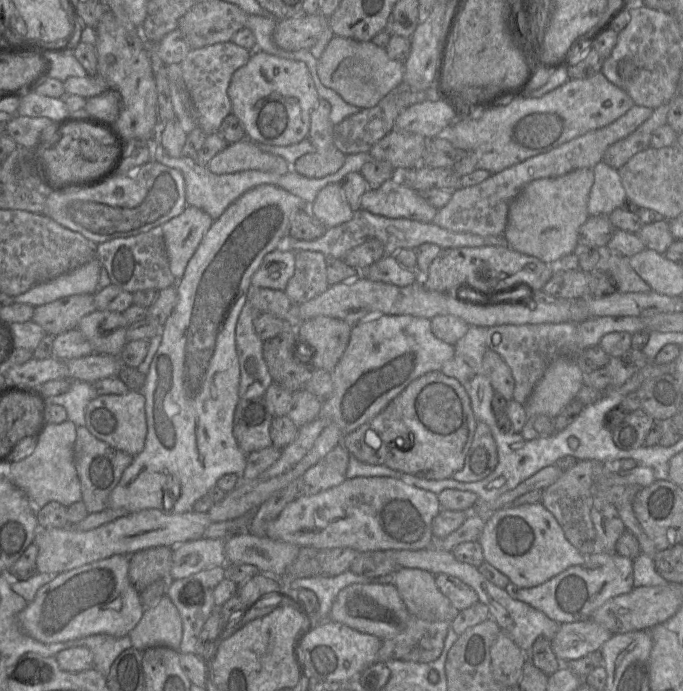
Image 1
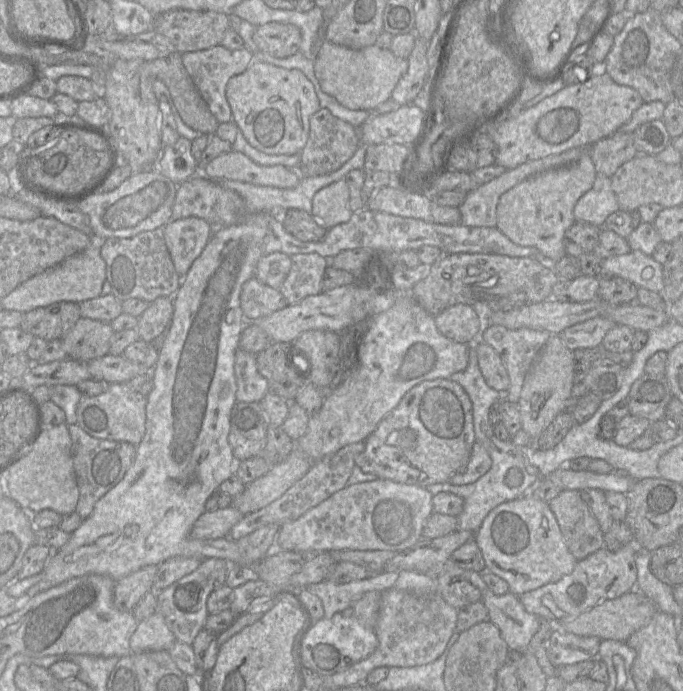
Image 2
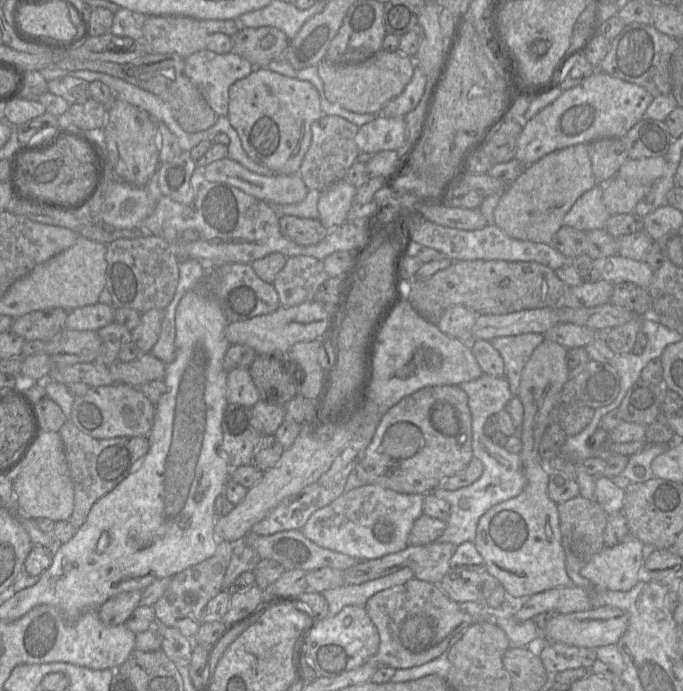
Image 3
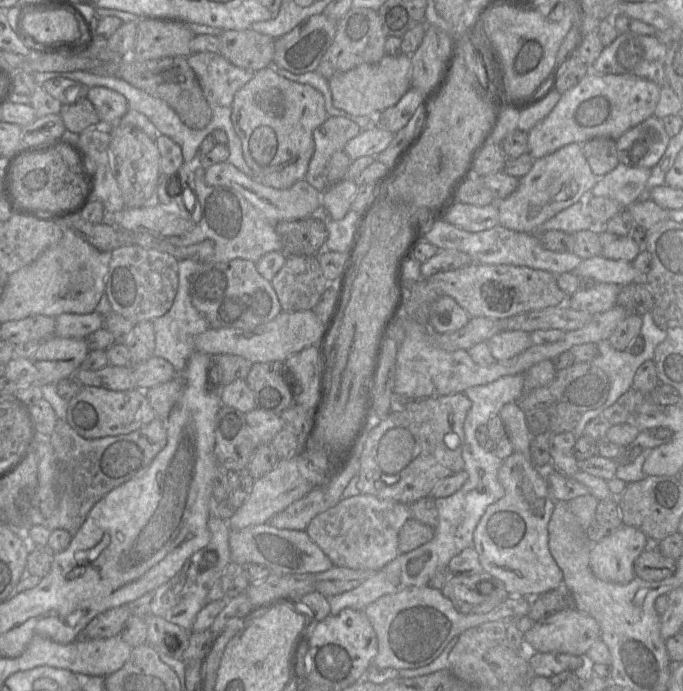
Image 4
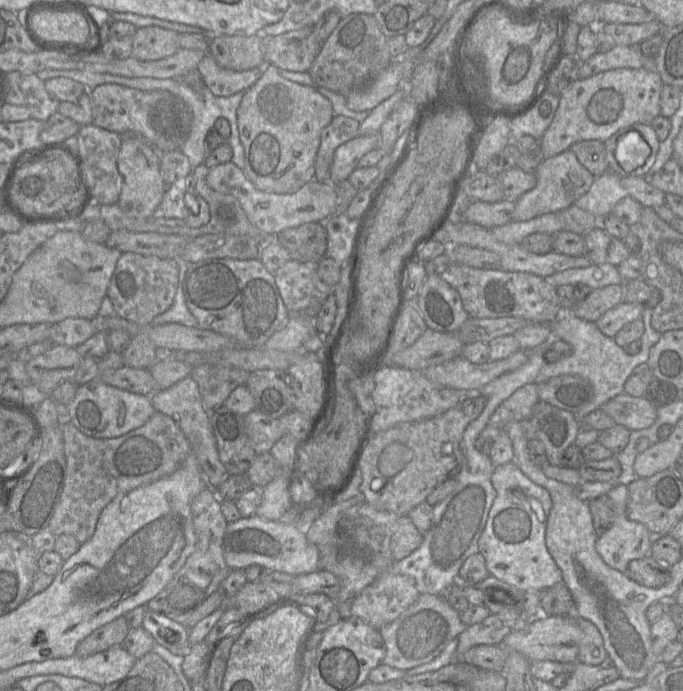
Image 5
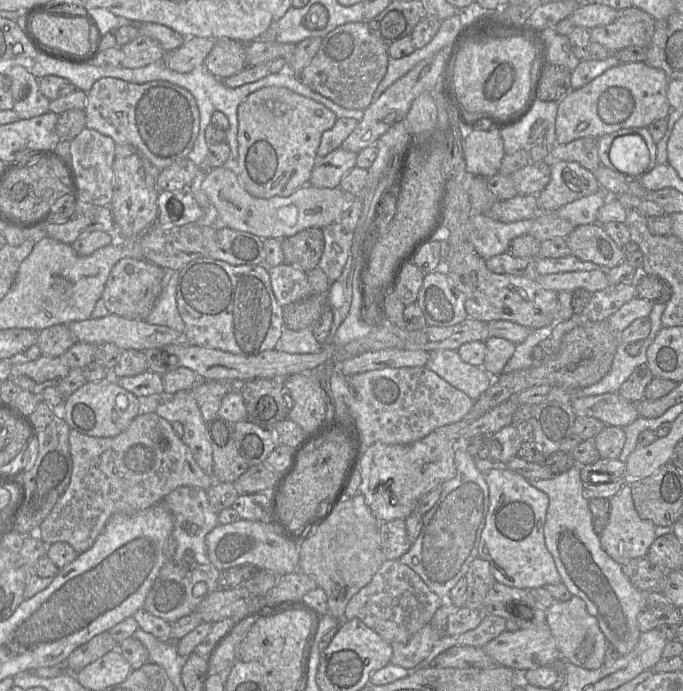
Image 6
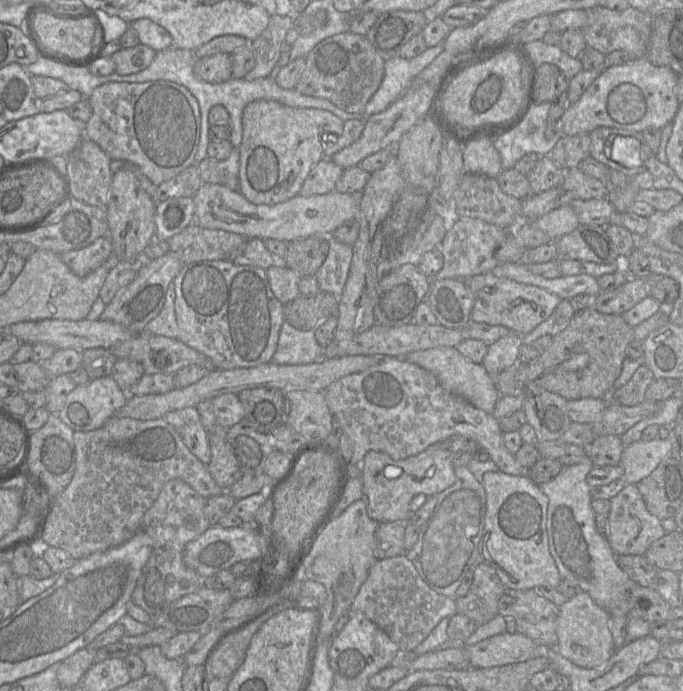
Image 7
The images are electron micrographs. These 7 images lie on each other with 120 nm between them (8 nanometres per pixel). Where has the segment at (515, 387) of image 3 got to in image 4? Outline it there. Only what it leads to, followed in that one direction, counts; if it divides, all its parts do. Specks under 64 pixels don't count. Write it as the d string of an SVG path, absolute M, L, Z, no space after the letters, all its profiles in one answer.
M500 331L487 340L495 361L509 360L532 345L530 333L525 331Z

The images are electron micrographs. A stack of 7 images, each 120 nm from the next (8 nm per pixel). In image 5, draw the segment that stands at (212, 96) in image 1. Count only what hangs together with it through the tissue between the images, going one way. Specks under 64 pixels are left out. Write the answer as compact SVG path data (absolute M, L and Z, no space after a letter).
M207 53L199 62L197 70L202 76L204 86L218 97L228 97L246 91L259 79L262 72L262 68L244 71L224 68Z

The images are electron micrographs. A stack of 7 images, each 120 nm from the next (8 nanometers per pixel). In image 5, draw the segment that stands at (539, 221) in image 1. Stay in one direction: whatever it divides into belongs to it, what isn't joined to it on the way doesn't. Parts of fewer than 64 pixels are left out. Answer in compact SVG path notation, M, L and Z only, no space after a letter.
M570 149L545 158L534 171L537 183L535 187L521 195L515 201L511 221L527 221L547 213L560 212L583 196L592 186L595 177L577 159Z

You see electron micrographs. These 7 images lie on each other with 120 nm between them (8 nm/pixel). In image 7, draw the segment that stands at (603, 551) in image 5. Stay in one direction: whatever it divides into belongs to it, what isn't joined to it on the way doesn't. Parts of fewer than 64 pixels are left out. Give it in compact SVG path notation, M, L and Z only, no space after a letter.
M626 484L610 499L605 537L616 555L644 555L648 547L665 534L661 520L647 510L635 484Z

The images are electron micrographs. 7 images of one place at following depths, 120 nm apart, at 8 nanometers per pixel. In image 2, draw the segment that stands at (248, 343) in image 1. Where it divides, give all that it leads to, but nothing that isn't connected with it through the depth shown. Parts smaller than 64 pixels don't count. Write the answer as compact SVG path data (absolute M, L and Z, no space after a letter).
M241 348L236 351L237 402L260 402L269 391L267 380L258 371L256 355Z

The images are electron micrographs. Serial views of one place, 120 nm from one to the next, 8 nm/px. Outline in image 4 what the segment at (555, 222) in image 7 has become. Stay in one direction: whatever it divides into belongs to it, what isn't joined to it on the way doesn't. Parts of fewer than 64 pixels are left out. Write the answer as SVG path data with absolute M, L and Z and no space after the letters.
M619 163L611 172L597 179L590 196L607 197L627 208L639 199L650 175L649 168L628 167Z

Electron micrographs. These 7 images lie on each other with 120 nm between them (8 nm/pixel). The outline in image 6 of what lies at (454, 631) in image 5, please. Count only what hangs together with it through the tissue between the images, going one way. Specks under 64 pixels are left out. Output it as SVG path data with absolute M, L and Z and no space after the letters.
M430 623L418 630L407 643L390 643L393 654L390 663L405 669L413 669L431 653L441 639L443 631L434 629Z

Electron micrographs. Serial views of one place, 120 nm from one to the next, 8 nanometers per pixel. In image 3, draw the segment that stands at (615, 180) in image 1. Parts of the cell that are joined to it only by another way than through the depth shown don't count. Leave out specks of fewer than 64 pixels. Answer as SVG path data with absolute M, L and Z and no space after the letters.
M597 183L591 190L582 194L563 218L563 226L582 231L605 229L611 216L602 201L603 184Z

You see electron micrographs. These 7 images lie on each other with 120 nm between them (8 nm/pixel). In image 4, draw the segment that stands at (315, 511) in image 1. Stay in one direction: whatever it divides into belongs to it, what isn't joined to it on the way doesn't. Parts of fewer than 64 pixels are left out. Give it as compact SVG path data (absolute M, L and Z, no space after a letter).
M359 494L318 514L305 531L334 566L379 571L398 556L398 534L410 518L410 505Z

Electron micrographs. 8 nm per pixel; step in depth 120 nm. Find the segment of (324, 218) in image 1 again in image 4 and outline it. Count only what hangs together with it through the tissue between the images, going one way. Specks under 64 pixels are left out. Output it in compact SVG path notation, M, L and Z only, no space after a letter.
M345 177L321 193L321 205L333 220L341 220L350 210L358 186L354 180Z

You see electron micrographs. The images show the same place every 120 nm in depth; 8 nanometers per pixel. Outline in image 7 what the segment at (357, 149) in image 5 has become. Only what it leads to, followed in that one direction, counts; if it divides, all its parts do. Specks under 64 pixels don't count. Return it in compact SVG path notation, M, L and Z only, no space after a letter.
M323 157L310 170L298 195L311 196L334 191L336 182L343 171L344 169L336 165L331 158Z

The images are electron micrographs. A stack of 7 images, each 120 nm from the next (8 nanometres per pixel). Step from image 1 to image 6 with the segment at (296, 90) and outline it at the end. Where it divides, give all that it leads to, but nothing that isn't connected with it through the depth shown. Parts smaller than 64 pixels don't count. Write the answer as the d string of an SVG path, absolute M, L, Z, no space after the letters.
M263 87L250 93L238 106L238 161L236 173L243 188L256 198L288 197L309 183L321 135L335 124L336 115L323 104L285 87Z

